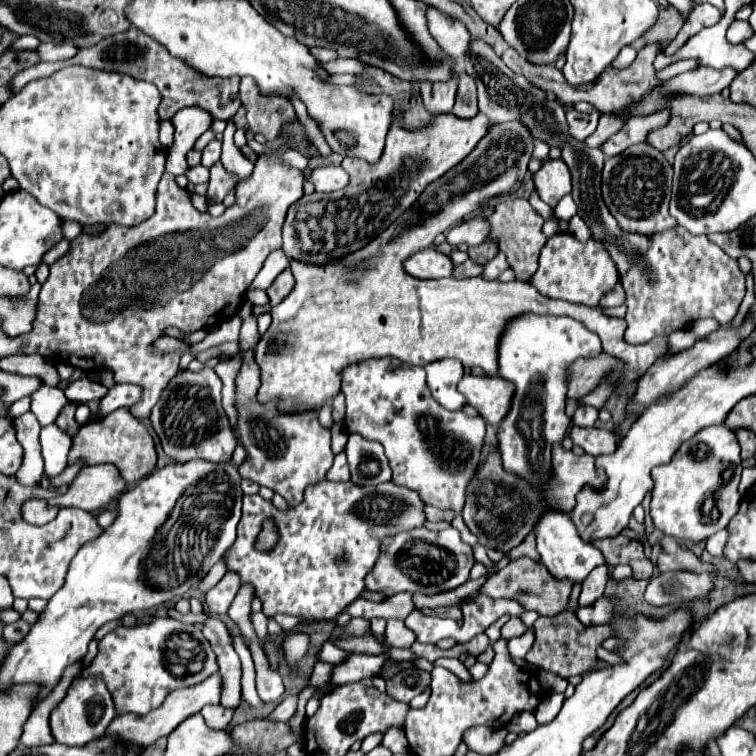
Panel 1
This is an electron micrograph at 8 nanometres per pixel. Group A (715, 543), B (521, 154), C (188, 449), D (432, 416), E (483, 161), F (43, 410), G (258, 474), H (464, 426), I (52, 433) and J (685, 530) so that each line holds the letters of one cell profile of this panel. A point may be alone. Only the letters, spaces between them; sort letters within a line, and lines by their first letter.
A
B E
C
D H
F
G
I
J

